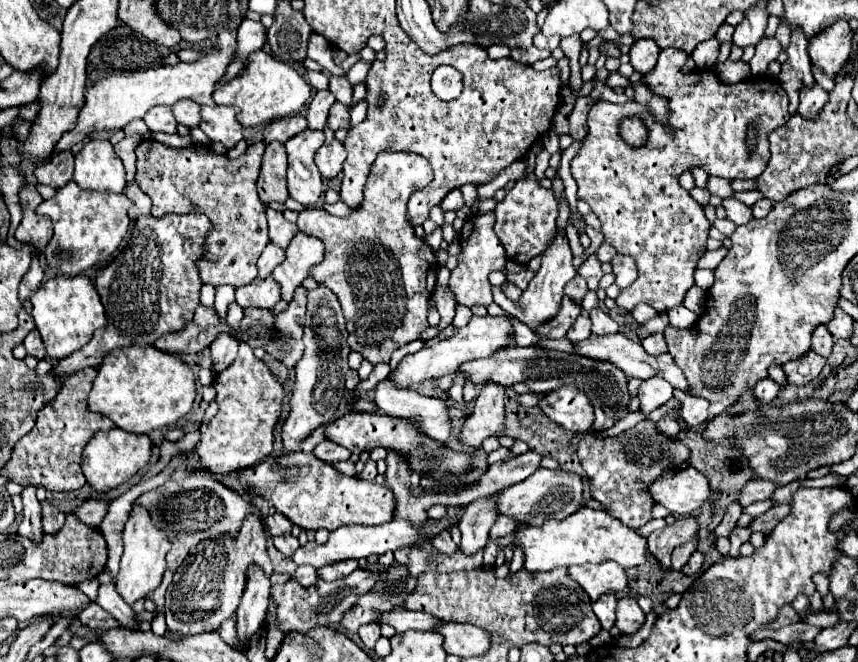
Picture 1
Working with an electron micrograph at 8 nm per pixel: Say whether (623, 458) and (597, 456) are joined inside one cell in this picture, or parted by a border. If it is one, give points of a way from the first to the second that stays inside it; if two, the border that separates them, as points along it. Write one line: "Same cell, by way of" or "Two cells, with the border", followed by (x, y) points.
Same cell, by way of (610, 455)

